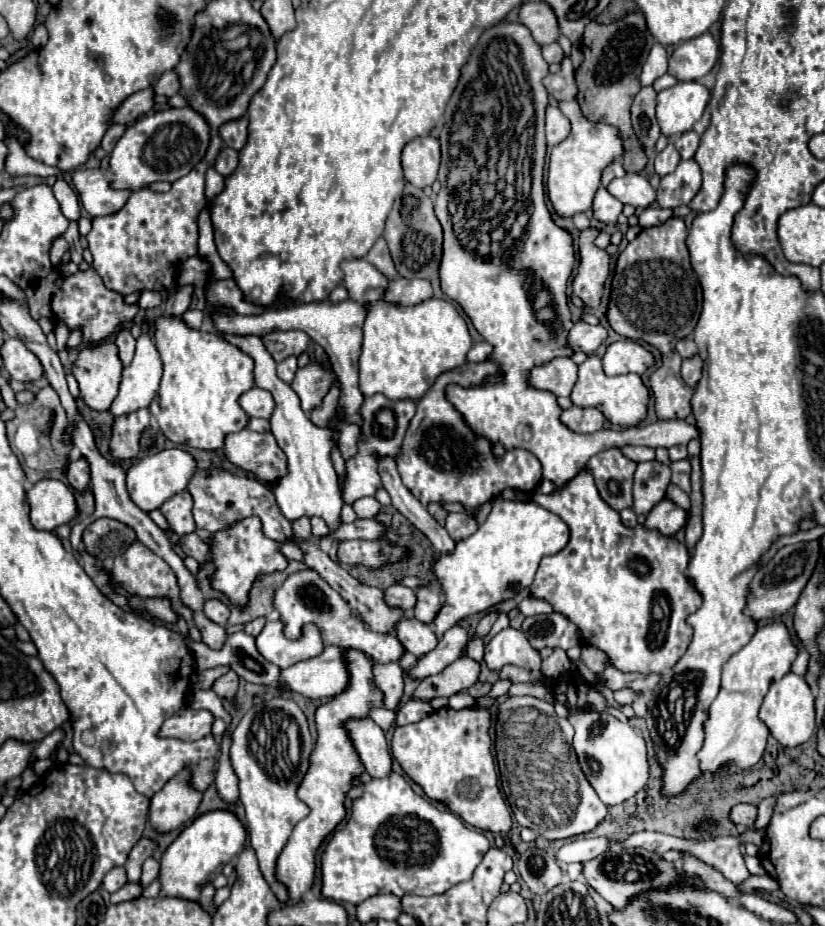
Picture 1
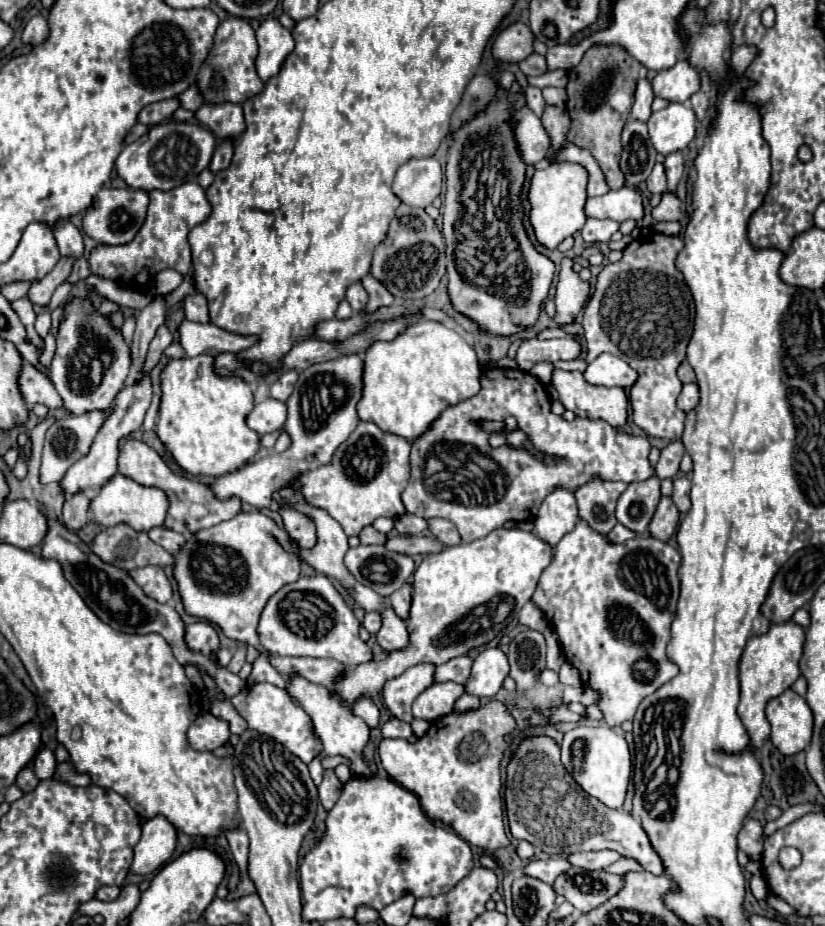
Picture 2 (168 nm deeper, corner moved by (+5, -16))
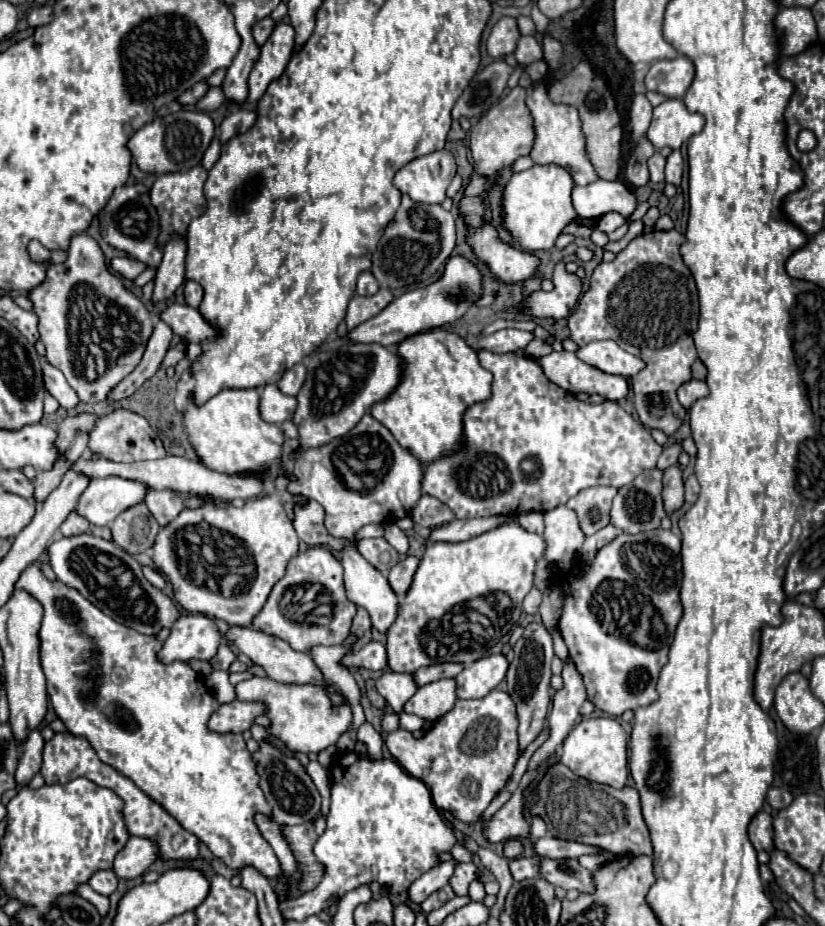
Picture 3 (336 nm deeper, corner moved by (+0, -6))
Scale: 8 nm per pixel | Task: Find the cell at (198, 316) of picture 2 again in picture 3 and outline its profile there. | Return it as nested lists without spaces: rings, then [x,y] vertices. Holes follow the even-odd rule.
[[[187,280],[187,284],[185,284],[185,300],[187,300],[187,304],[191,308],[199,308],[199,304],[203,300],[203,288],[197,282]]]

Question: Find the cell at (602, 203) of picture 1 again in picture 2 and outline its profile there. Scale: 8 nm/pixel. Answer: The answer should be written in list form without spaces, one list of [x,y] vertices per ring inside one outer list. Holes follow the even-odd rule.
[[[588,218],[584,228],[582,228],[582,238],[590,244],[594,242],[608,242],[610,236],[620,228],[618,222],[614,220],[598,220],[598,218]]]

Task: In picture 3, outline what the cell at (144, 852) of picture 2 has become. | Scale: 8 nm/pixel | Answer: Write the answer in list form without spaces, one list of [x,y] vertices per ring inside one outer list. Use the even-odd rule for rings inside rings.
[[[131,836],[131,842],[117,854],[113,872],[119,878],[137,878],[147,872],[147,868],[157,860],[159,846],[151,838]]]

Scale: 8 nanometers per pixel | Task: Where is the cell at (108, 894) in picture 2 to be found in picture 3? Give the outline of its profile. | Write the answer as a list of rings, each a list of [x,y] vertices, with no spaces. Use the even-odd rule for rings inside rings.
[[[99,870],[99,872],[95,872],[95,874],[91,876],[89,886],[91,886],[95,892],[99,892],[99,894],[109,896],[109,894],[113,894],[113,892],[117,890],[117,876],[115,876],[113,870]]]

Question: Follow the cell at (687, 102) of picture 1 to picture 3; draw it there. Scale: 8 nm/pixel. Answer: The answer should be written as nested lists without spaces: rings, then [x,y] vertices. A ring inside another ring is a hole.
[[[671,98],[671,100],[665,100],[665,102],[661,102],[659,106],[653,108],[653,122],[651,122],[649,130],[647,130],[647,138],[651,140],[651,144],[657,150],[661,150],[663,146],[681,148],[695,132],[699,134],[699,130],[703,130],[703,116],[695,114],[695,112],[689,112],[683,106],[681,98]]]

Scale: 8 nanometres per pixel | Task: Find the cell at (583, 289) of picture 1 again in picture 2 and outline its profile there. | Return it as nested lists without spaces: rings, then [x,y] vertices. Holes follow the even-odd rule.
[[[564,258],[560,264],[558,284],[556,284],[556,316],[554,322],[560,326],[572,324],[576,314],[584,308],[590,296],[590,284],[582,282],[578,274],[572,270],[572,260]]]

